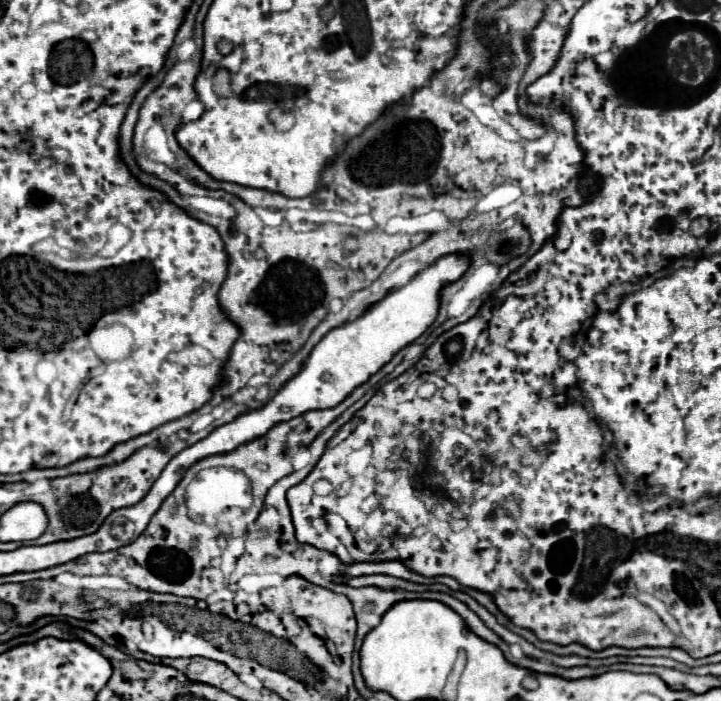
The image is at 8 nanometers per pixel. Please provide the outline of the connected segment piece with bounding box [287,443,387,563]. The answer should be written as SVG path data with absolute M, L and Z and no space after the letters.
M331 443L327 445L327 451L323 453L323 461L319 461L317 465L315 465L315 469L301 481L301 483L297 483L295 487L291 487L289 491L287 491L287 501L289 501L289 507L291 507L291 517L293 517L293 525L295 525L295 537L297 537L297 541L299 543L309 543L309 545L313 545L313 547L317 547L317 549L325 549L325 551L329 551L329 553L333 553L333 555L337 555L343 563L353 563L353 561L383 561L383 559L387 559L385 557L385 551L363 551L363 553L357 553L355 557L351 557L351 553L347 551L347 547L343 547L343 543L339 541L339 539L335 539L335 535L329 531L329 523L327 523L327 513L335 513L337 511L337 507L339 507L339 497L333 493L331 497L327 497L329 501L329 505L325 507L325 499L323 497L317 497L315 493L313 493L313 483L319 479L319 477L325 477L325 479L329 479L333 485L335 485L335 489L345 481L345 475L343 475L343 459L341 459L341 451L339 451L339 447L331 447Z

